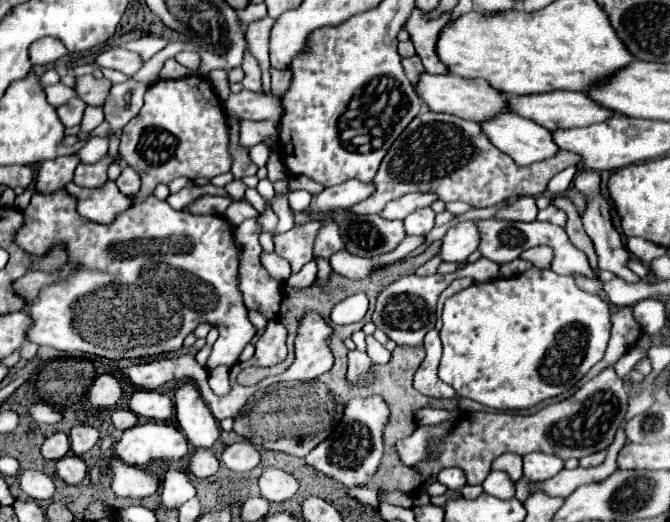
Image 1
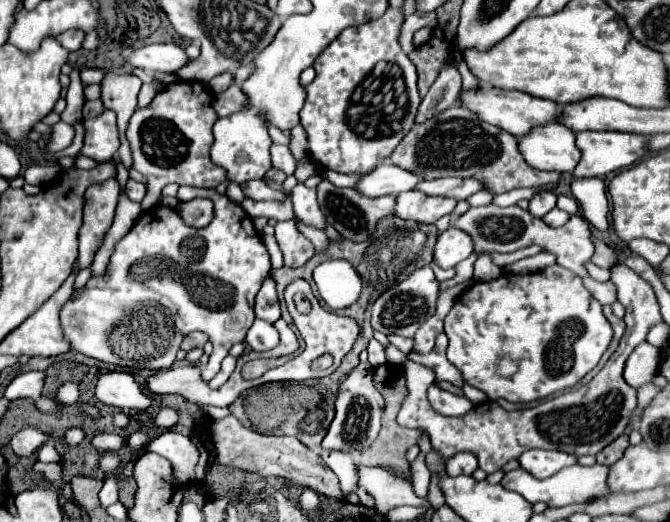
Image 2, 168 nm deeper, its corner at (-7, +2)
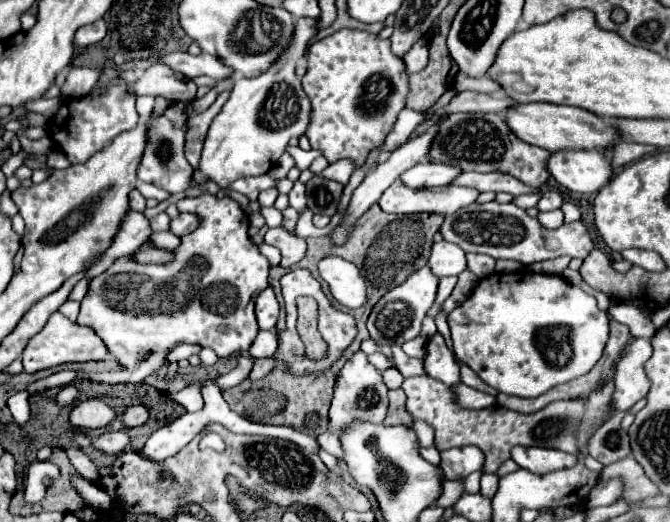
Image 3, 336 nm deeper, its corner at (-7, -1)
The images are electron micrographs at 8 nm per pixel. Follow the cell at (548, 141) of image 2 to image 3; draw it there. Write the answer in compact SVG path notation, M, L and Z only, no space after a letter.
M555 153L547 167L559 185L579 195L597 193L613 177L613 167L603 153Z

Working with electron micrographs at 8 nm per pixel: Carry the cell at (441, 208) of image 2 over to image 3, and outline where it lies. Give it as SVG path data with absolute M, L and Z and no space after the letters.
M395 181L379 199L379 207L385 213L443 213L451 215L463 205L471 205L479 197L479 191L473 187L445 185L445 187L423 187L409 189L403 181Z

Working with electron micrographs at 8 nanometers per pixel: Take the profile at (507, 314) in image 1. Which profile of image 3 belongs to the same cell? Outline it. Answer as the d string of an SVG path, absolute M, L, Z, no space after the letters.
M531 271L511 275L493 273L481 279L473 293L449 313L449 327L455 355L497 391L519 397L537 397L539 393L545 393L545 389L589 373L601 359L609 337L607 313L597 307L595 297L587 295L581 287L567 283L561 275Z

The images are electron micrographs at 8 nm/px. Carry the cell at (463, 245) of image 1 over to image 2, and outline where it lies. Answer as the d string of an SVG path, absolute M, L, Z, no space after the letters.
M455 226L439 234L435 244L435 264L441 268L453 268L473 252L473 238Z

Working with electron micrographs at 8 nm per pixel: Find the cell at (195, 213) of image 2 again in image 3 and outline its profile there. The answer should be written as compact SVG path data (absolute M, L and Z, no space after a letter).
M181 213L177 219L171 221L171 233L177 235L177 237L183 237L187 233L191 233L195 227L197 227L199 219L191 213Z

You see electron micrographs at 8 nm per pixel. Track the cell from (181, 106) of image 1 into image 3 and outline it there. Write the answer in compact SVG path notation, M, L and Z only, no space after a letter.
M165 115L155 117L149 121L149 139L147 139L147 149L143 155L143 161L139 165L137 177L139 181L153 183L167 193L183 193L189 187L189 179L193 173L193 167L187 163L183 155L183 141L185 141L185 129L175 129Z

